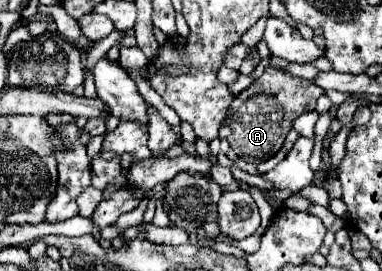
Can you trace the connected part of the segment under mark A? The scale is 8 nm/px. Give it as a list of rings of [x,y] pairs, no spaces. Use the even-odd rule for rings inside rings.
[[[267,67],[267,71],[251,87],[233,97],[231,109],[227,111],[227,117],[219,129],[219,137],[227,139],[239,157],[259,165],[281,149],[287,133],[293,127],[293,119],[297,119],[301,113],[313,111],[321,95],[323,89],[311,79],[295,77],[277,67]]]

